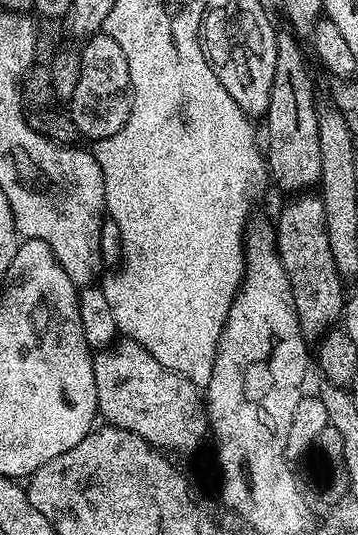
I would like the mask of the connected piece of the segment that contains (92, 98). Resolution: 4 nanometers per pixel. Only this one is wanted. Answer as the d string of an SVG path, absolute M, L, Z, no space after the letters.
M100 31L94 37L86 38L84 45L87 46L82 46L81 49L81 71L77 87L74 88L69 98L69 104L71 104L69 112L80 138L86 139L88 137L88 142L94 143L109 135L117 135L117 131L121 131L121 127L125 127L131 110L131 76L129 75L129 59L125 59L125 51L121 51L117 39L113 39L107 33Z

